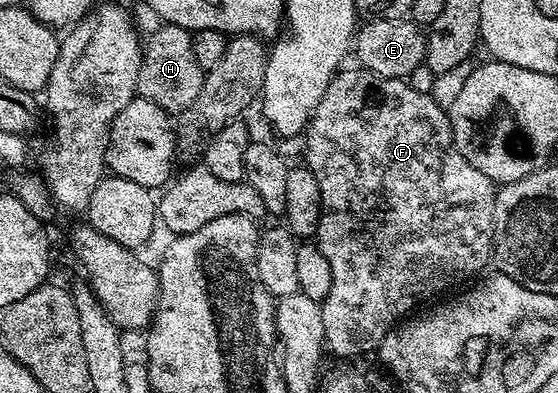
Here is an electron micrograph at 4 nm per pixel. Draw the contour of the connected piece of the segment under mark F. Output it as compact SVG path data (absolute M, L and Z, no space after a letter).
M360 66L352 67L346 67L333 77L319 106L313 111L309 127L303 133L304 163L315 174L321 195L321 217L317 223L315 243L319 250L323 250L323 258L327 258L327 262L331 265L331 290L327 298L320 301L323 334L328 351L333 351L337 356L361 356L364 352L376 353L385 335L395 327L398 321L408 317L414 311L412 308L416 304L440 297L445 294L440 294L440 292L447 291L452 284L457 284L460 280L467 279L468 276L476 277L478 275L476 272L485 263L488 265L493 255L493 223L495 222L495 198L497 197L497 188L493 180L487 178L483 170L475 170L475 166L471 166L471 162L467 162L467 158L459 154L453 141L453 131L446 109L440 108L434 102L432 95L413 90L408 79L396 80L368 72Z

